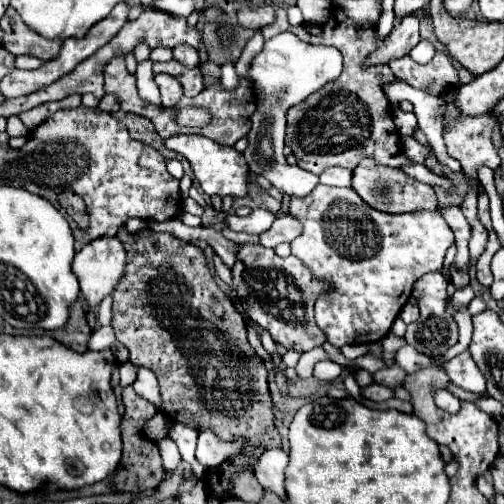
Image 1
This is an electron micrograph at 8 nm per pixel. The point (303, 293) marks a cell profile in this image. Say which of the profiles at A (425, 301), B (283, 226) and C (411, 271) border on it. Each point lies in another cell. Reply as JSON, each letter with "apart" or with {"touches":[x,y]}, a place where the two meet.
{"A":"apart","B":{"touches":[266,246]},"C":{"touches":[318,294]}}

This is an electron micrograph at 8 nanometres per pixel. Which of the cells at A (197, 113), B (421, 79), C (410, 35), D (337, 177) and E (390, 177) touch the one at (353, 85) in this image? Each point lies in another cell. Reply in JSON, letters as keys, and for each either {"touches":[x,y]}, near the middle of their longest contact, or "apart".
{"A":"apart","B":{"touches":[391,70]},"C":{"touches":[374,52]},"D":{"touches":[336,165]},"E":{"touches":[375,162]}}

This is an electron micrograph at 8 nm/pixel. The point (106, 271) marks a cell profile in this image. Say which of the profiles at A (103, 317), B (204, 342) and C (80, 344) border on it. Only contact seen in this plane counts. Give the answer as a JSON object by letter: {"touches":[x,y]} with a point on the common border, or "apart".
{"A":{"touches":[98,306]},"B":{"touches":[125,269]},"C":{"touches":[88,325]}}

